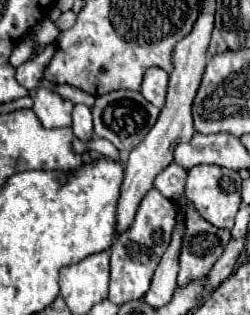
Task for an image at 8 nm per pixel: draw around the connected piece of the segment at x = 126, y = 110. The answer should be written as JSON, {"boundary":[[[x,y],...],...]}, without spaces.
{"boundary":[[[129,89],[99,95],[91,113],[95,123],[95,137],[109,139],[121,151],[123,159],[129,155],[133,147],[141,143],[145,133],[149,133],[149,129],[155,125],[159,117],[159,109],[155,105],[151,105],[139,91],[129,91]]]}

